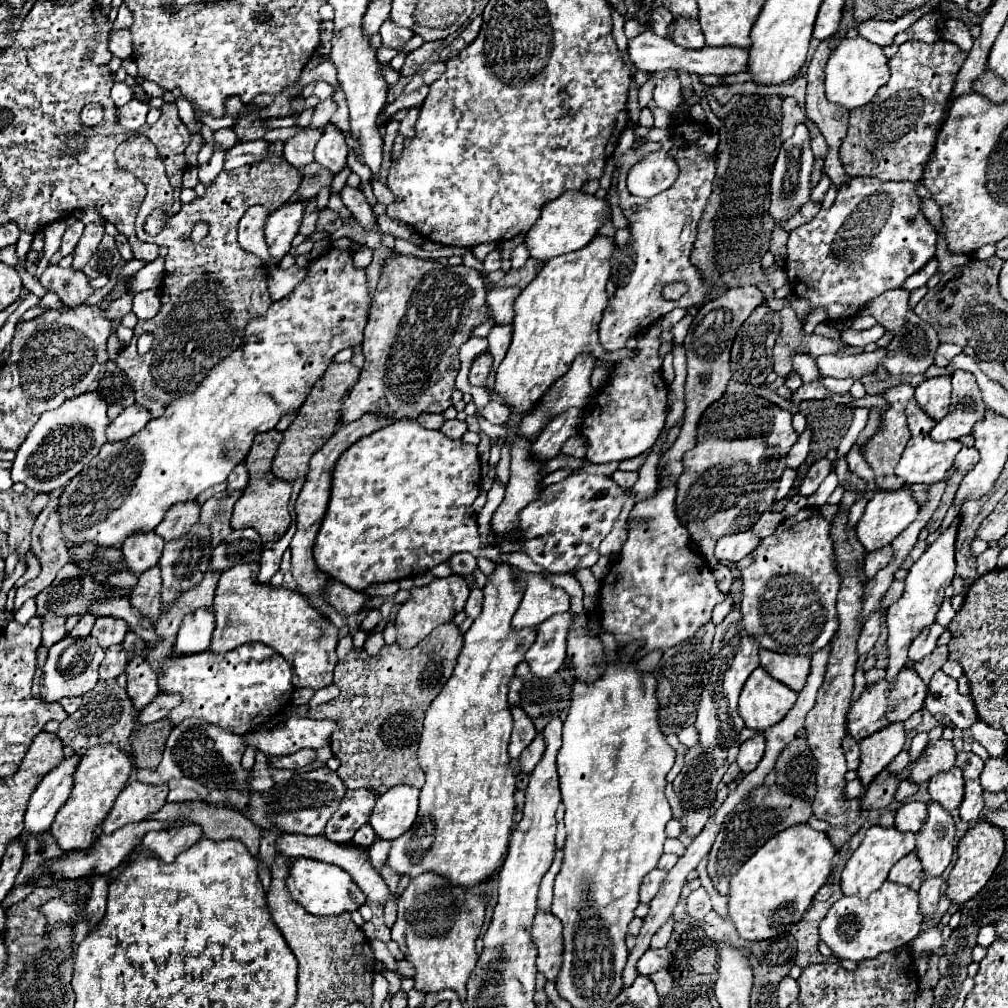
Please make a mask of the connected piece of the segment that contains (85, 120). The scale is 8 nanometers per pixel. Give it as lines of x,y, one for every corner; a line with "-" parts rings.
91,103
91,105
83,107
83,111
81,111
81,123
83,123
83,127
95,127
102,119
103,107
101,105

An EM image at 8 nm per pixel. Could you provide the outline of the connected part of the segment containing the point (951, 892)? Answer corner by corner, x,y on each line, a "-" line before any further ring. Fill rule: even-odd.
983,819
977,821
977,825
971,827
963,835
963,839
959,841
959,849
957,849
959,859
947,879
947,893
945,895
957,905
963,905
965,901
973,899
981,891
981,887
991,879
991,875
995,873
1003,851
1005,851
1005,835
1001,833
1001,829
993,827
991,823
987,823

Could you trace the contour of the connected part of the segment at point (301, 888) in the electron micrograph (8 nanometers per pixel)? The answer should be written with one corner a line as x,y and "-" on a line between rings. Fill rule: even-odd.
293,859
293,865
289,869
287,887
293,895
293,899
307,909
307,913
315,915
341,915
341,913
353,913
365,903
363,891
355,885
355,881
345,873
341,867
331,863
321,863
313,859

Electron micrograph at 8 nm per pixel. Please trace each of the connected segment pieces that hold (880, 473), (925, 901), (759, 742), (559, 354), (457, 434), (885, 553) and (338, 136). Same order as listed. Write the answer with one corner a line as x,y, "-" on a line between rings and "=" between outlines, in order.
901,383
897,387
891,387
885,395
883,395
887,401
889,401
889,409
883,413
883,425
885,429
881,429
869,443
869,447
863,449
863,457
865,461
873,467
875,471
875,481
877,481
877,487
883,489
883,491
895,491
899,487
905,485
905,481
901,481
893,469
895,465
899,463
901,459
901,453
907,445
907,441
911,439
911,433
909,433
909,427
907,427
907,419
905,419
905,405
909,403
909,399
913,399
913,387
907,385
907,383
=
927,879
921,883
919,889
919,903
921,903
921,913
923,915
931,915
937,911
937,901
941,897
941,889
943,889
943,879
=
757,733
751,739
743,741
739,747
739,755
737,755
737,763
739,763
741,771
743,773
753,771
759,765
763,753
765,753
765,735
763,733
=
597,235
589,245
569,255
559,255
545,263
541,273
523,289
515,301
513,317
513,341
511,347
497,367
493,389
505,397
511,413
517,411
521,417
531,413
537,401
549,391
553,381
569,371
575,355
587,351
601,361
615,363
623,357
633,357
634,349
623,348
614,352
601,349
598,324
607,307
605,283
611,275
611,255
615,241
=
453,419
453,421
445,421
445,425
441,427
441,431
451,437
451,439
461,439
463,433
467,431
467,423
465,421
459,421
459,419
=
883,547
875,553
867,553
867,557
865,557
865,575
867,575
867,579
871,579
879,569
887,567
891,563
891,559
893,559
893,549
891,547
=
327,125
323,129
323,137
315,147
315,161
333,173
339,173
347,161
347,153
349,147
345,135
335,125

